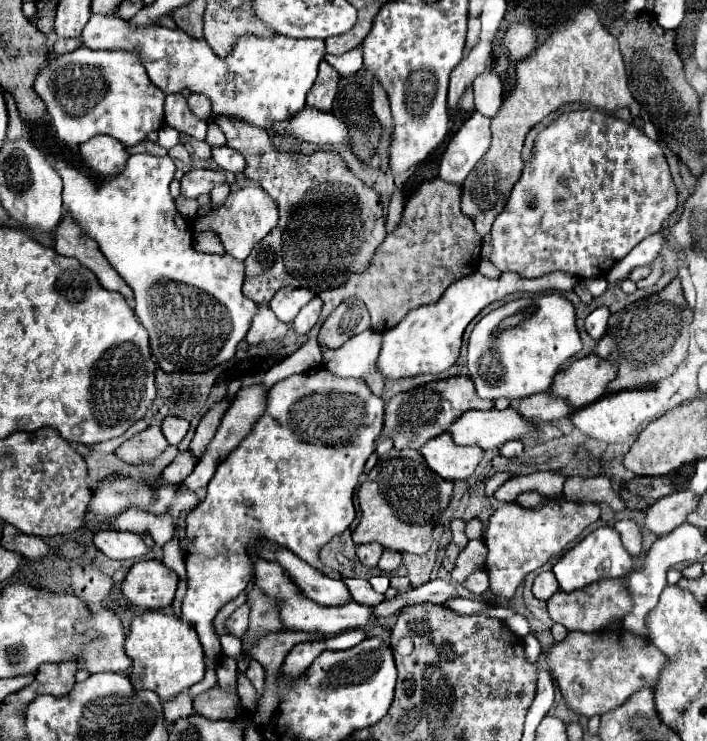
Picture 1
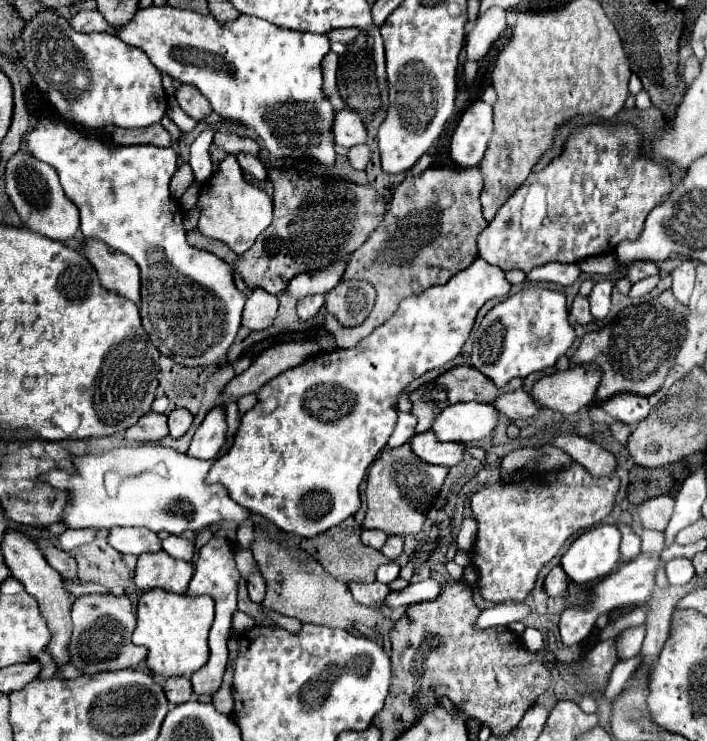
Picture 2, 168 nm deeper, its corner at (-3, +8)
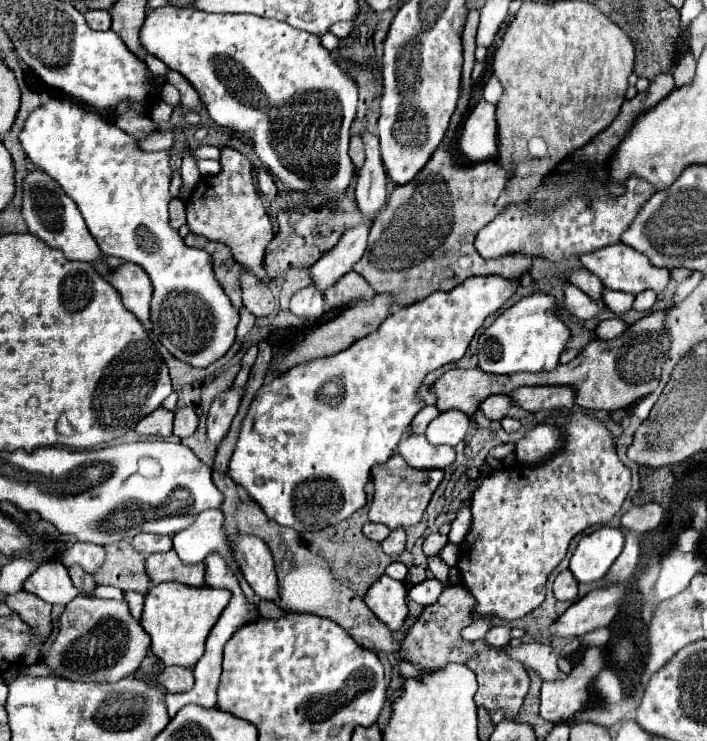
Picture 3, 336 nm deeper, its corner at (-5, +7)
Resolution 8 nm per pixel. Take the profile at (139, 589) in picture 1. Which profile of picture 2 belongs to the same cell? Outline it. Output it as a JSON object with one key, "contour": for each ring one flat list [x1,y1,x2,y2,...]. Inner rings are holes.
{"contour":[[165,551,143,553,135,567,135,587,141,591,163,589,169,593,185,593,193,577,193,565,169,557]]}

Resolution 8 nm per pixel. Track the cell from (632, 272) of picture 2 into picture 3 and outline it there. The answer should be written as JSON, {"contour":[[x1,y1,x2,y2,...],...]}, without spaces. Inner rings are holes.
{"contour":[[623,242,599,248,599,250,589,252,589,254,583,254,581,264,589,272,593,272,603,282,605,288,621,290,621,292,629,292,629,294,639,294,643,290,655,290,659,294,659,292,663,292,667,288,669,278,671,278,669,270,659,270,657,266,651,266,647,256,639,254,637,250,633,250,631,246,627,246]]}

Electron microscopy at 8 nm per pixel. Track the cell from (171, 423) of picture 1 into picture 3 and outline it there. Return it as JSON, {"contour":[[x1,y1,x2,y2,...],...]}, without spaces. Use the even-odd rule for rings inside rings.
{"contour":[[179,408,175,410,175,426,173,426,173,434,177,438,187,438,197,430,199,418,191,408]]}

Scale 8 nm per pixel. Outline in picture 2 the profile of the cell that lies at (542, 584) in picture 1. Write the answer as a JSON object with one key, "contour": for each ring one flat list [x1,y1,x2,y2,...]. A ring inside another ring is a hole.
{"contour":[[553,567,543,581,543,589,547,591,549,597,563,597,567,593,567,585,569,579,561,567]]}

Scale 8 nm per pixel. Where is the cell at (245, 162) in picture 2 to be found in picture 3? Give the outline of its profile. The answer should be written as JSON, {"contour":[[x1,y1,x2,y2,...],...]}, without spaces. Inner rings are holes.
{"contour":[[259,170,257,180,259,180,259,192,261,192,261,194,271,196,271,198,275,198,275,196,277,196,275,180,273,180,273,176,271,176,267,170]]}

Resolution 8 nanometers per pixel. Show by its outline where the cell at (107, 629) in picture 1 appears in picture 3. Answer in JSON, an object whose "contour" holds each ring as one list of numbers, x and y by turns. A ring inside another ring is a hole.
{"contour":[[77,596,65,606,59,618,59,632,41,662,59,678,79,682,117,682,139,668,149,644,149,636,131,616,125,600]]}

